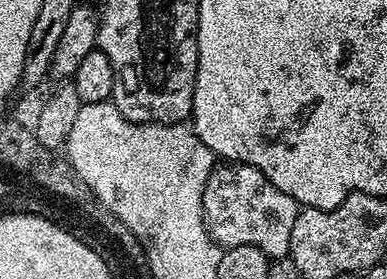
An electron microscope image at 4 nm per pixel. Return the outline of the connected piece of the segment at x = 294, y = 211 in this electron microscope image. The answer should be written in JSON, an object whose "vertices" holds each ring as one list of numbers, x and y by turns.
{"vertices":[[247,164,215,167,202,196,202,219,215,244,223,249,256,246,271,258,289,257,292,226,296,226,299,211,300,205,291,196,276,190,260,170]]}

